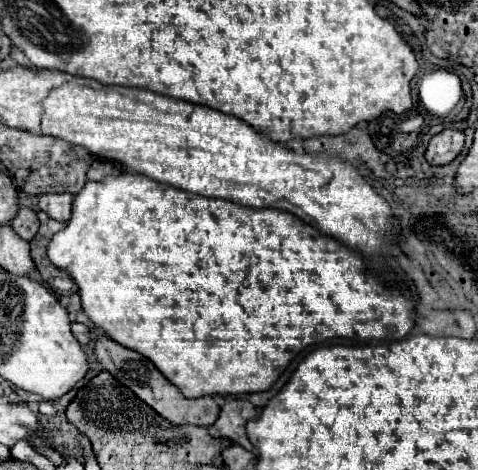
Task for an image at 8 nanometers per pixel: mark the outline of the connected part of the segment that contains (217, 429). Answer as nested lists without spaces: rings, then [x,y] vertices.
[[[230,399],[220,407],[220,415],[214,421],[214,425],[208,427],[208,433],[212,437],[226,437],[232,443],[242,445],[248,451],[254,451],[254,445],[248,441],[244,423],[246,419],[252,419],[256,415],[256,409],[250,401],[244,399]]]

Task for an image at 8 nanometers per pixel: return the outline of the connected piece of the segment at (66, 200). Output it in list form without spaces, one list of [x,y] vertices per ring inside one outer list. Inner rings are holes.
[[[50,193],[50,195],[42,195],[38,201],[40,211],[48,213],[52,219],[56,221],[66,221],[70,219],[70,207],[72,207],[72,195],[70,193]]]

